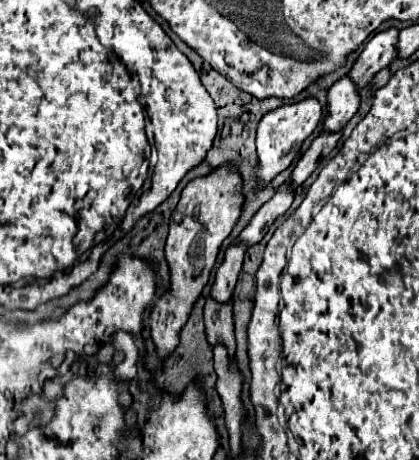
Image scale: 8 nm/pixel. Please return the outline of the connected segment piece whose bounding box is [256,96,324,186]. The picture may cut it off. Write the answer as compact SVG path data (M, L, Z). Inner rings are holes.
M308 96L296 104L282 104L280 108L274 108L262 116L256 132L256 148L260 158L260 168L256 170L256 176L260 178L260 186L270 182L278 172L286 170L292 164L296 154L300 152L302 142L314 132L322 118L324 106L316 96Z

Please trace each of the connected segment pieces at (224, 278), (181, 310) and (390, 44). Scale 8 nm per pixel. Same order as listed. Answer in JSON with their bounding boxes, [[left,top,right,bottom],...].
[[212,244,246,302],[152,164,244,358],[350,26,400,88]]

